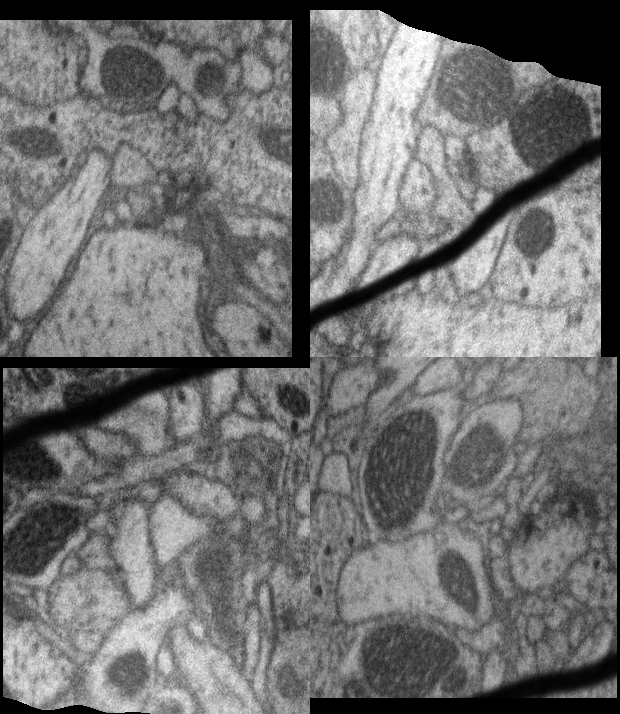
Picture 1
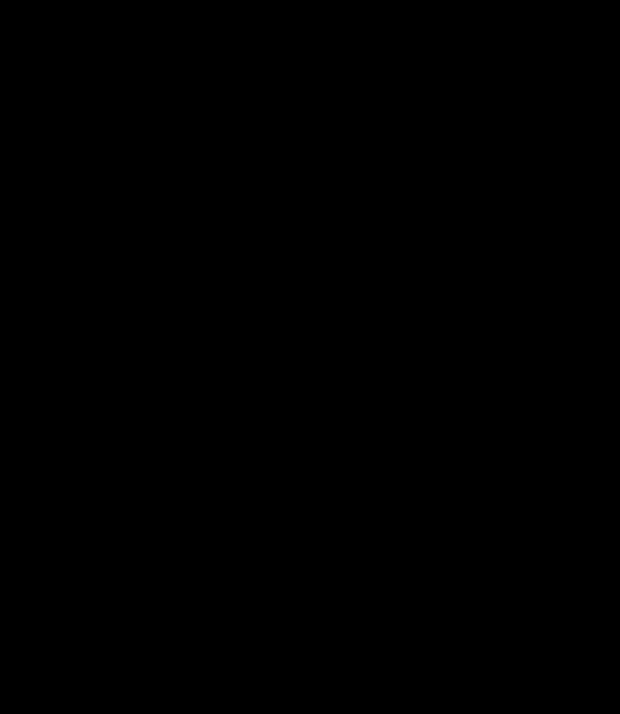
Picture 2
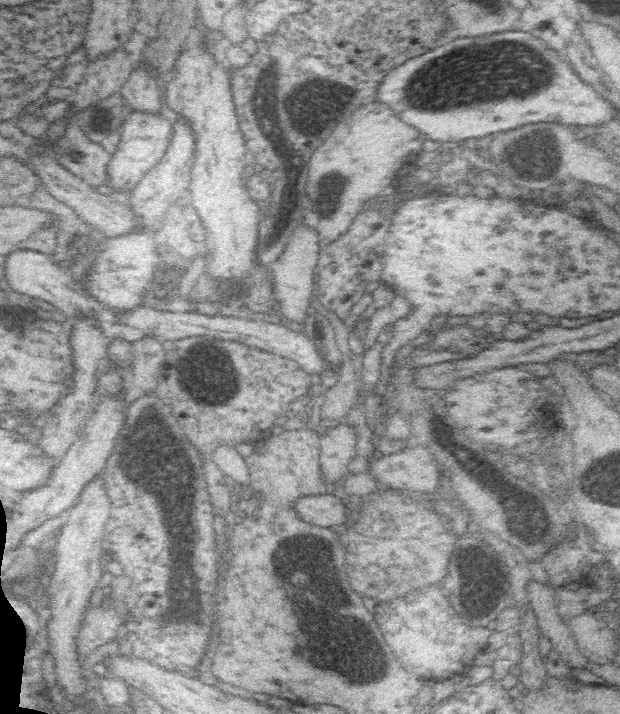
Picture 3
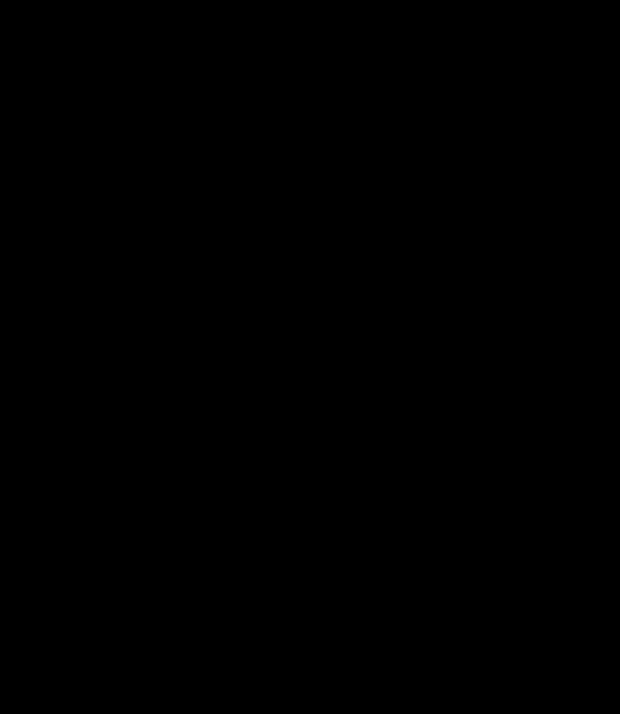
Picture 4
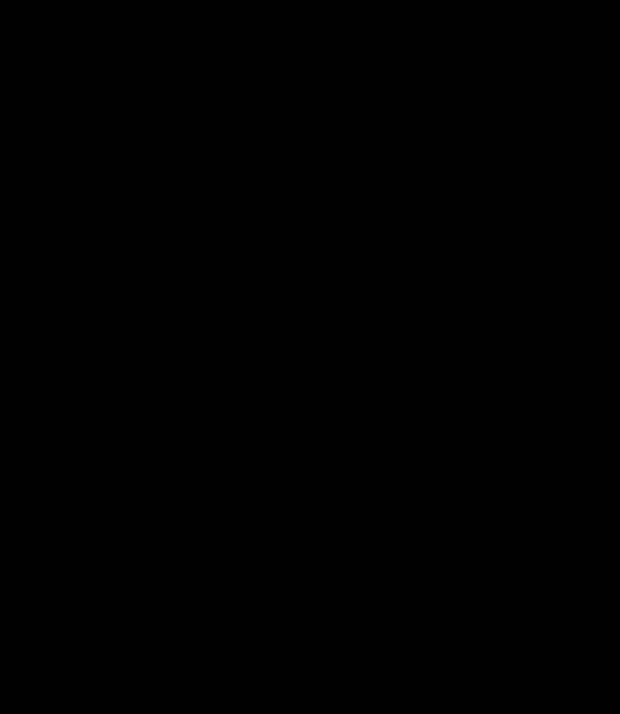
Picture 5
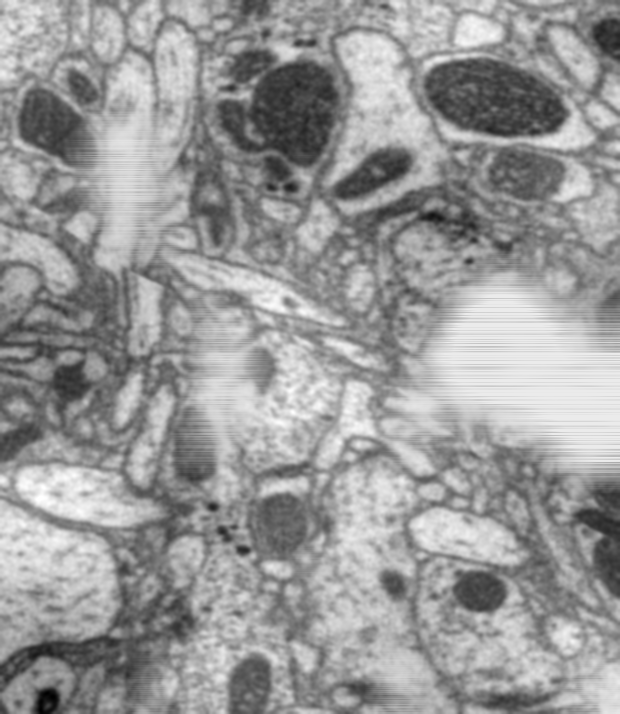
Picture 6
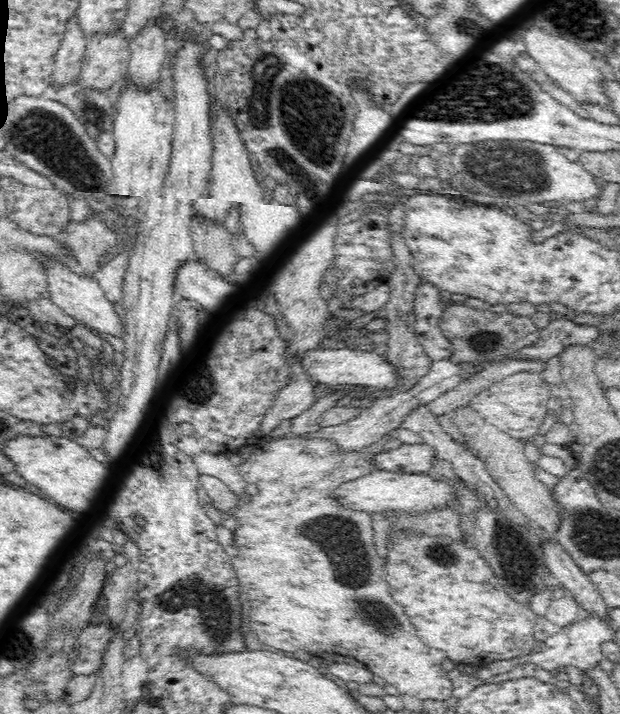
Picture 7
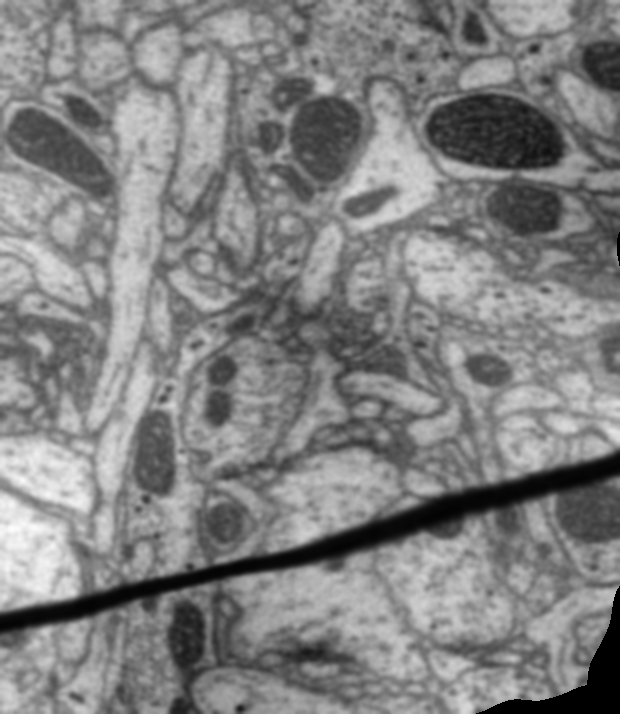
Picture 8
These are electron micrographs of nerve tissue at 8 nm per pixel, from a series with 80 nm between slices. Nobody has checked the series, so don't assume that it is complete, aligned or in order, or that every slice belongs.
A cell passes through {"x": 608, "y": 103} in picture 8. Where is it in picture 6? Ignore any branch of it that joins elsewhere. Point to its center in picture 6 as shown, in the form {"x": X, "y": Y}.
{"x": 585, "y": 69}

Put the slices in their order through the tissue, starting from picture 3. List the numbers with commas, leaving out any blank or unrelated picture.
3, 7, 8, 6, 1

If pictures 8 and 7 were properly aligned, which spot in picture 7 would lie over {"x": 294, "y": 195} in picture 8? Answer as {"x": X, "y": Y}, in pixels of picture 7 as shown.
{"x": 302, "y": 189}

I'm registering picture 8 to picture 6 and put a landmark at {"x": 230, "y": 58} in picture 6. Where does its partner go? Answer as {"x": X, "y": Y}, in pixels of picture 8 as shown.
{"x": 279, "y": 84}

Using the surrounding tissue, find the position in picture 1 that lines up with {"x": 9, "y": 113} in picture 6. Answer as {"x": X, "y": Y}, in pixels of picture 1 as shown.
{"x": 8, "y": 594}

